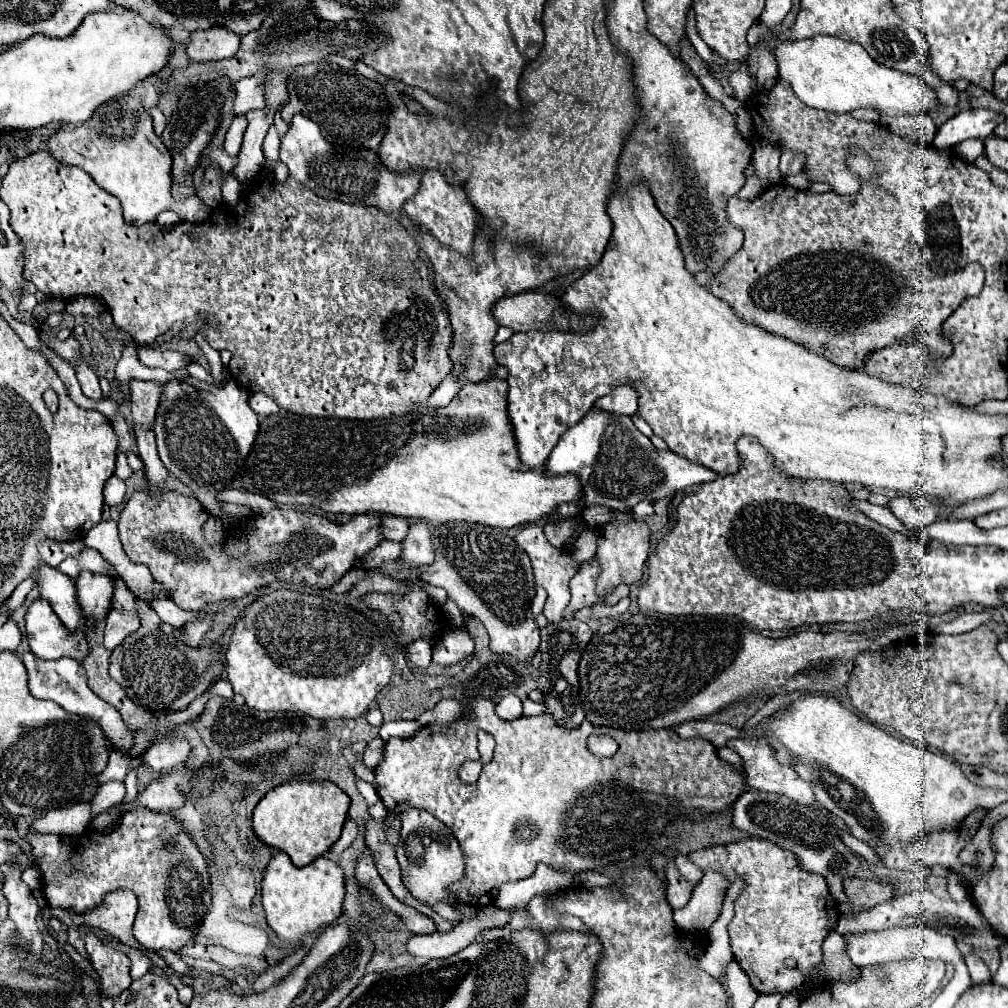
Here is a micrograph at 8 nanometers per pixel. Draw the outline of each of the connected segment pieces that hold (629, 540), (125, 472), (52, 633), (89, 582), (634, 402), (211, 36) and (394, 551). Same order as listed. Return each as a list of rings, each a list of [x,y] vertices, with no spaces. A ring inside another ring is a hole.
[[[630,520],[628,524],[614,524],[614,522],[604,524],[602,534],[598,536],[598,550],[596,550],[596,560],[600,562],[602,568],[602,576],[598,578],[598,588],[602,588],[602,592],[610,592],[620,582],[626,584],[638,582],[644,574],[642,568],[648,558],[648,548],[650,548],[650,534],[644,522]]]
[[[126,454],[122,456],[118,456],[118,460],[116,460],[116,472],[114,472],[120,480],[128,480],[130,476],[132,476],[132,468],[128,466],[128,458],[126,458]]]
[[[38,598],[30,604],[26,616],[26,634],[30,652],[40,660],[60,660],[64,656],[70,656],[74,660],[82,660],[88,652],[88,644],[84,634],[78,632],[66,632],[62,628],[58,616],[54,614],[52,606]]]
[[[80,572],[76,580],[78,602],[84,606],[86,618],[102,618],[110,612],[114,580],[106,574]]]
[[[618,386],[614,388],[614,392],[610,396],[604,396],[602,400],[598,400],[596,410],[604,410],[608,414],[618,414],[618,416],[634,416],[636,414],[636,406],[638,406],[638,398],[634,388],[628,386]]]
[[[212,28],[210,32],[190,34],[190,44],[186,46],[186,54],[192,62],[226,60],[236,54],[238,46],[240,46],[238,36],[230,36],[230,32],[222,32],[222,28]]]
[[[386,540],[386,544],[382,544],[382,548],[378,548],[378,552],[374,552],[374,556],[370,556],[370,560],[362,560],[362,564],[356,564],[356,566],[364,568],[364,570],[378,568],[386,560],[398,560],[400,554],[402,554],[402,544]]]

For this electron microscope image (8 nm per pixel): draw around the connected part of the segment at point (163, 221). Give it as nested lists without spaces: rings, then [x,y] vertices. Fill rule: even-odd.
[[[165,211],[165,212],[160,213],[157,216],[156,224],[161,229],[165,229],[165,228],[168,228],[174,224],[177,224],[180,221],[181,221],[181,219],[179,218],[179,216],[175,212]]]

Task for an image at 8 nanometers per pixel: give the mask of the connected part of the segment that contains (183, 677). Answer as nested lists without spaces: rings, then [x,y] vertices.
[[[148,616],[142,620],[142,626],[138,628],[138,632],[130,634],[118,648],[114,648],[114,652],[110,656],[112,680],[116,680],[122,686],[122,690],[134,704],[142,706],[144,710],[152,712],[154,716],[164,716],[170,710],[176,712],[176,710],[188,708],[194,698],[198,698],[206,692],[206,688],[218,674],[220,674],[220,656],[216,654],[216,646],[196,648],[196,650],[188,648],[182,642],[174,640],[172,636],[166,636],[156,624],[152,624],[152,620],[148,620]]]

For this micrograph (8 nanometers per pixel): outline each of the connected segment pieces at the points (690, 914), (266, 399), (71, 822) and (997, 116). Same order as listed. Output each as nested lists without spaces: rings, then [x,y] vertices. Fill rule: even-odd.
[[[706,872],[700,884],[694,888],[686,908],[674,912],[674,922],[682,930],[708,932],[722,910],[729,882],[717,872]],[[716,884],[716,888],[712,888]]]
[[[254,392],[254,394],[250,394],[248,404],[250,404],[250,408],[252,408],[260,418],[270,416],[270,414],[276,414],[276,412],[280,410],[278,404],[276,404],[276,400],[274,400],[272,396],[264,394],[264,392]]]
[[[76,802],[66,808],[56,808],[54,812],[46,812],[34,820],[34,830],[50,834],[82,834],[82,830],[88,828],[92,820],[94,816],[90,802]]]
[[[970,109],[958,112],[956,116],[946,120],[938,128],[938,132],[934,136],[934,148],[948,150],[966,138],[984,140],[1005,119],[1006,116],[1002,112],[990,109]]]

